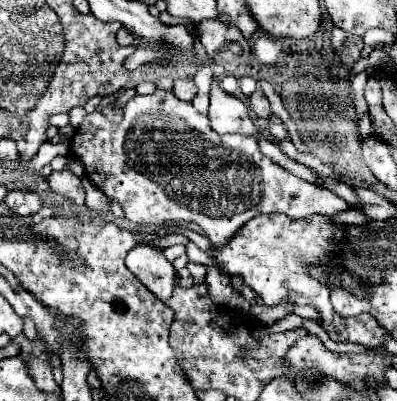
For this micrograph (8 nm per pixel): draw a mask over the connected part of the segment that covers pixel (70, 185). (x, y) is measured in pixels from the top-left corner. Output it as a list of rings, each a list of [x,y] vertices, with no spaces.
[[[64,167],[60,171],[52,171],[52,175],[48,177],[48,185],[56,193],[64,193],[66,197],[70,197],[72,201],[76,201],[78,205],[84,203],[84,189],[82,189],[80,177],[74,175],[68,167]]]

